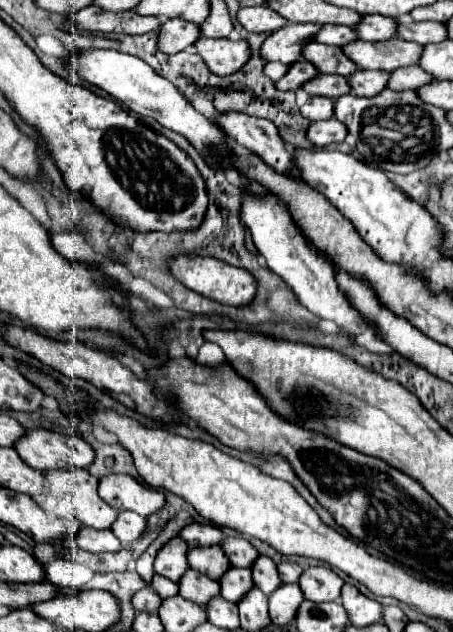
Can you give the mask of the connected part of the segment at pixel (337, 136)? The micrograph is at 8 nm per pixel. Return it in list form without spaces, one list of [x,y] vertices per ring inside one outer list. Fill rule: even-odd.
[[[331,118],[325,122],[313,122],[307,134],[307,138],[319,148],[329,146],[329,144],[339,144],[345,140],[345,136],[347,136],[347,126],[339,122],[337,118]]]

